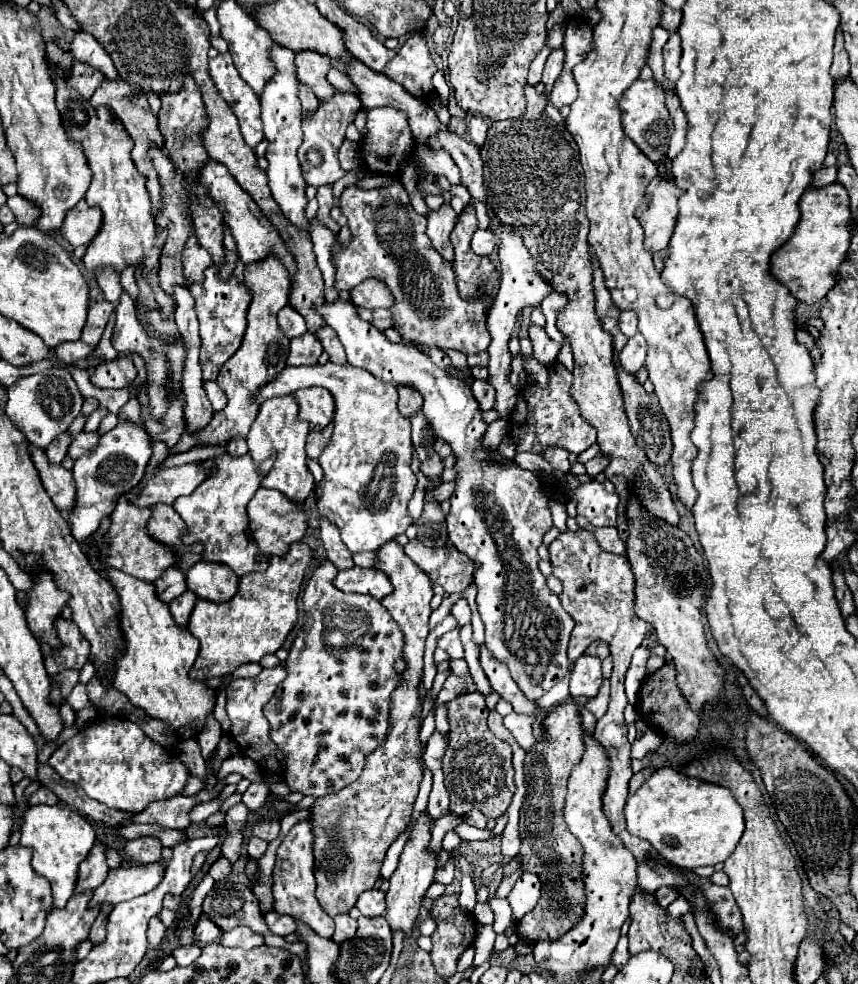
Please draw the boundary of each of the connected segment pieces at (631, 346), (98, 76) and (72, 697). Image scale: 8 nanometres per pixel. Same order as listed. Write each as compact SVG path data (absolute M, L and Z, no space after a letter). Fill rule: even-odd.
M637 332L633 338L629 338L629 342L625 344L625 348L621 350L619 358L621 364L627 372L635 374L643 364L645 364L645 354L647 354L647 342L643 338L641 332Z
M75 62L73 70L67 78L67 86L77 90L81 94L81 98L91 98L95 88L101 84L101 80L103 80L103 74L99 70L93 70L87 64Z
M81 682L73 688L73 692L67 696L65 702L67 702L73 710L83 710L83 708L91 708L91 706L93 706L91 700L89 700L89 696L87 696L85 684L81 684Z

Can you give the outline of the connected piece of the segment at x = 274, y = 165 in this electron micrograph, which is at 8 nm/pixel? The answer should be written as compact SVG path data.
M273 42L273 46L269 48L269 56L277 70L273 80L269 80L265 84L265 90L261 92L261 120L265 128L265 138L269 140L269 148L265 154L265 158L269 160L269 168L267 168L269 186L281 212L293 224L309 228L309 220L303 216L303 210L307 206L307 198L305 198L307 184L303 180L299 160L297 160L297 150L303 142L303 134L301 134L301 102L297 98L299 78L297 78L297 66L295 66L295 52Z

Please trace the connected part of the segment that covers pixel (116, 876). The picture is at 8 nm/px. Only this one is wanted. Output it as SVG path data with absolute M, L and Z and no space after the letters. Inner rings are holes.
M163 862L145 866L121 866L109 870L105 882L93 890L93 898L89 904L91 906L119 904L135 896L141 896L161 882L163 870L165 870Z

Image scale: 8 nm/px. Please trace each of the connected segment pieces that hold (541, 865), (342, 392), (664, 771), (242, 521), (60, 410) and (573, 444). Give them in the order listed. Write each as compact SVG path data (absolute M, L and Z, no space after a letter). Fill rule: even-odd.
M559 704L545 718L545 742L535 744L525 758L525 784L527 794L521 806L519 832L521 832L521 852L519 858L513 858L503 866L505 876L515 870L533 872L541 878L545 890L533 908L515 924L515 934L535 944L539 940L557 940L561 934L569 932L571 926L581 922L585 914L585 884L581 878L583 850L577 838L569 832L563 820L565 806L565 786L571 774L571 768L581 762L585 744L581 718L575 704Z
M349 364L287 366L259 390L257 402L263 404L267 398L309 386L327 388L339 408L333 420L333 438L317 460L323 468L323 480L317 484L319 516L339 526L341 538L351 552L375 552L391 538L403 534L413 522L407 512L407 504L417 486L417 476L411 470L411 422L397 410L397 388L393 384L381 382L373 374Z
M659 768L653 772L653 776L635 792L627 798L625 804L625 820L627 820L627 830L629 834L647 840L663 858L667 858L671 864L687 870L695 870L699 866L689 866L689 864L703 864L703 866L715 866L717 862L725 862L731 852L735 850L741 834L743 834L743 810L729 794L729 790L699 780L699 778L689 778L675 768Z
M231 454L207 460L205 464L215 466L215 470L209 474L209 478L199 484L193 494L181 496L173 502L175 512L181 516L181 520L187 526L187 532L183 534L183 546L203 544L201 558L209 562L219 562L229 566L239 578L249 572L265 572L267 570L267 556L263 556L255 542L247 534L247 502L255 496L261 480L267 476L267 472L273 466L273 460L267 460L263 464L253 464L251 456L235 458Z
M49 368L45 372L19 378L15 384L11 384L7 388L5 412L19 426L19 430L31 444L45 448L57 434L69 428L69 424L81 412L81 406L83 406L83 396L71 374L61 368Z
M553 362L547 366L551 380L547 388L541 388L539 384L527 384L519 390L517 406L509 420L509 434L517 446L517 452L535 452L539 454L547 446L561 446L573 454L579 454L595 444L595 430L581 418L579 406L575 398L571 398L571 382L573 374L567 372L559 362Z

